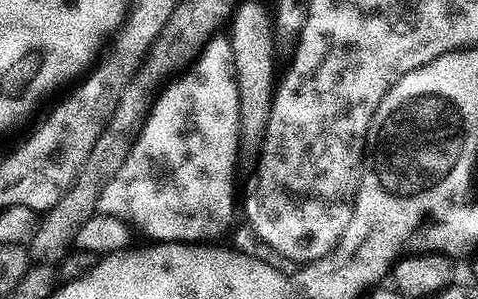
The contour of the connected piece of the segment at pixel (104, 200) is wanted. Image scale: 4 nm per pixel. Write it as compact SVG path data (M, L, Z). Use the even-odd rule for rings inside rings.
M214 36L206 44L205 48L196 57L195 61L184 71L185 75L174 77L158 93L153 107L149 109L149 114L145 118L145 123L141 129L141 134L134 142L127 160L123 160L123 168L115 172L113 179L103 188L103 192L97 201L97 209L107 216L118 218L125 223L130 231L138 230L142 234L142 239L154 242L187 242L190 244L209 244L228 228L233 216L233 186L231 180L237 162L239 163L239 145L241 142L241 125L239 124L239 92L237 91L237 80L235 71L231 65L233 60L233 50L229 46L229 39L225 36Z

